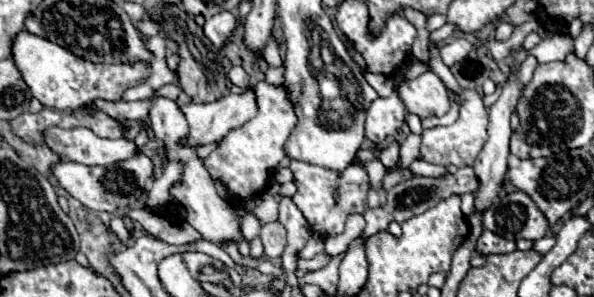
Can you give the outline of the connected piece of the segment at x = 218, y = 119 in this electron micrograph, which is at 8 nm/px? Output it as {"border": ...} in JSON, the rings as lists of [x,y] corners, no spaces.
{"border":[[[246,92],[246,94],[228,94],[222,100],[216,100],[212,104],[194,104],[194,102],[178,102],[178,108],[182,110],[182,114],[188,118],[188,126],[190,132],[188,136],[184,136],[180,140],[182,146],[190,146],[196,148],[200,144],[212,144],[222,140],[232,128],[242,126],[244,122],[248,122],[252,116],[256,116],[256,98],[254,92]]]}

